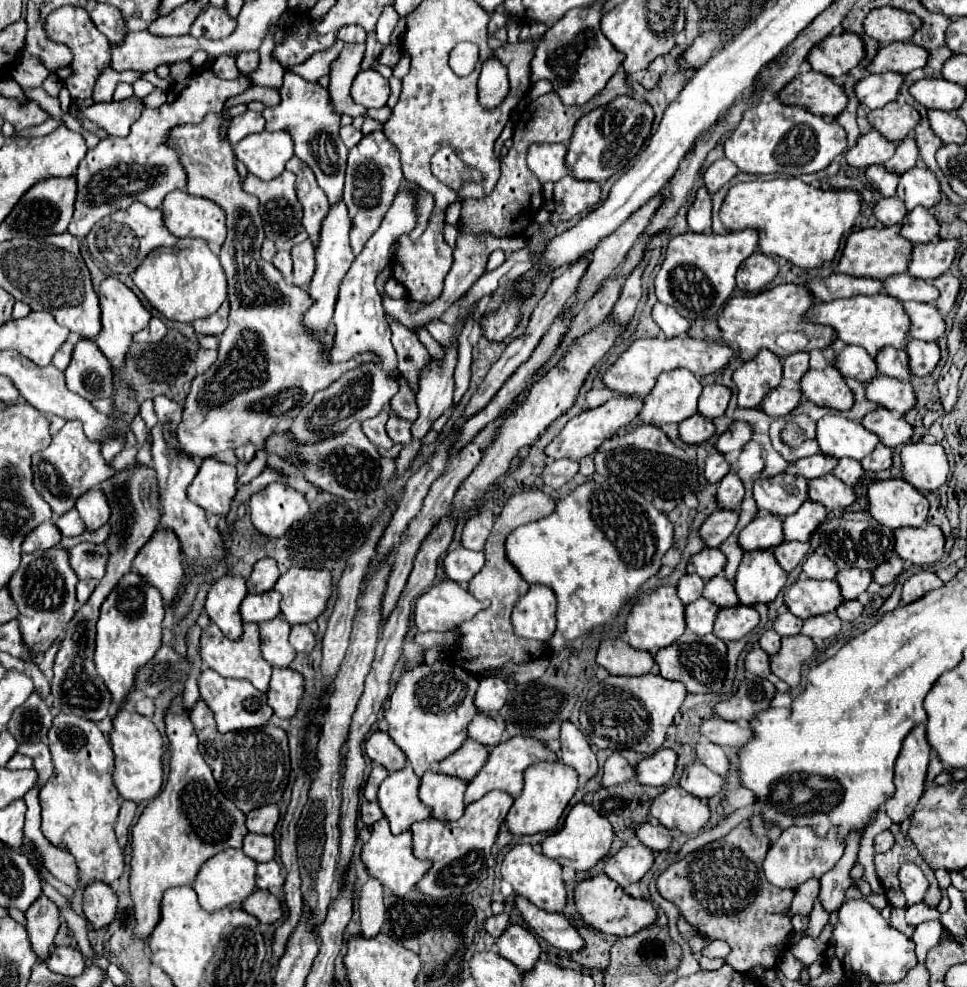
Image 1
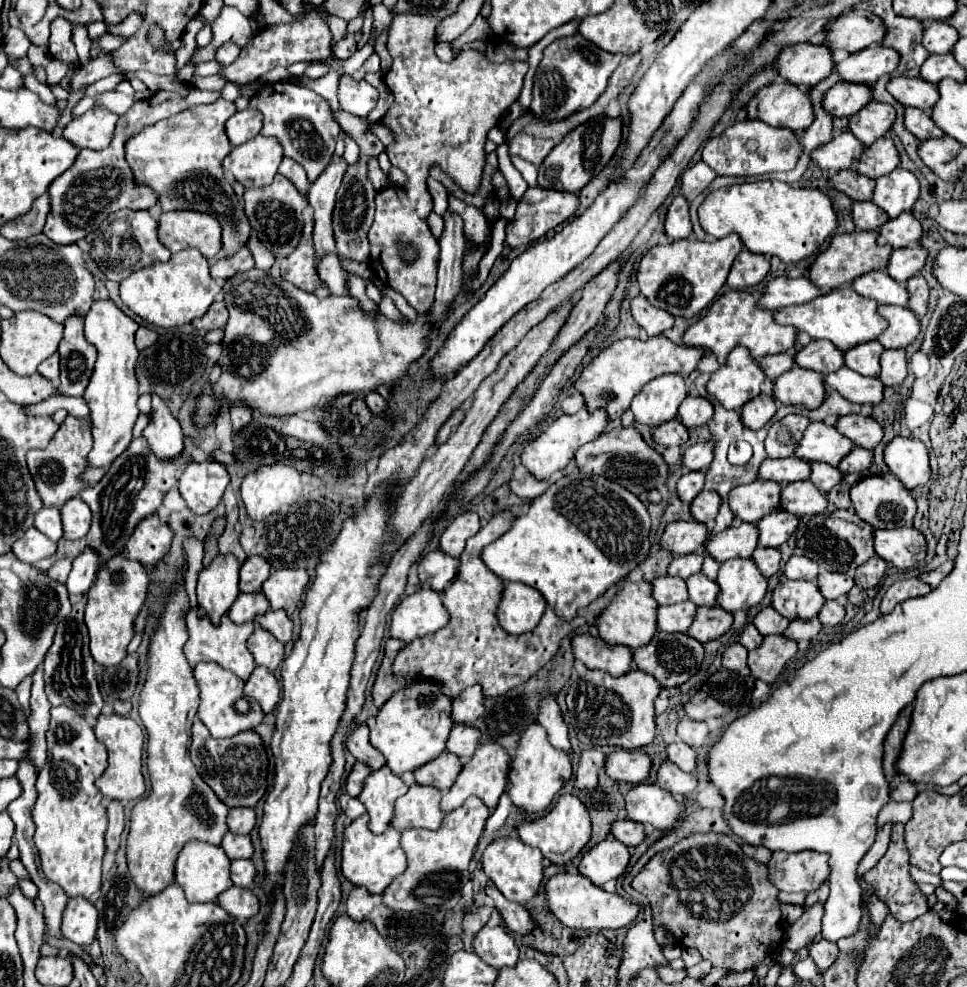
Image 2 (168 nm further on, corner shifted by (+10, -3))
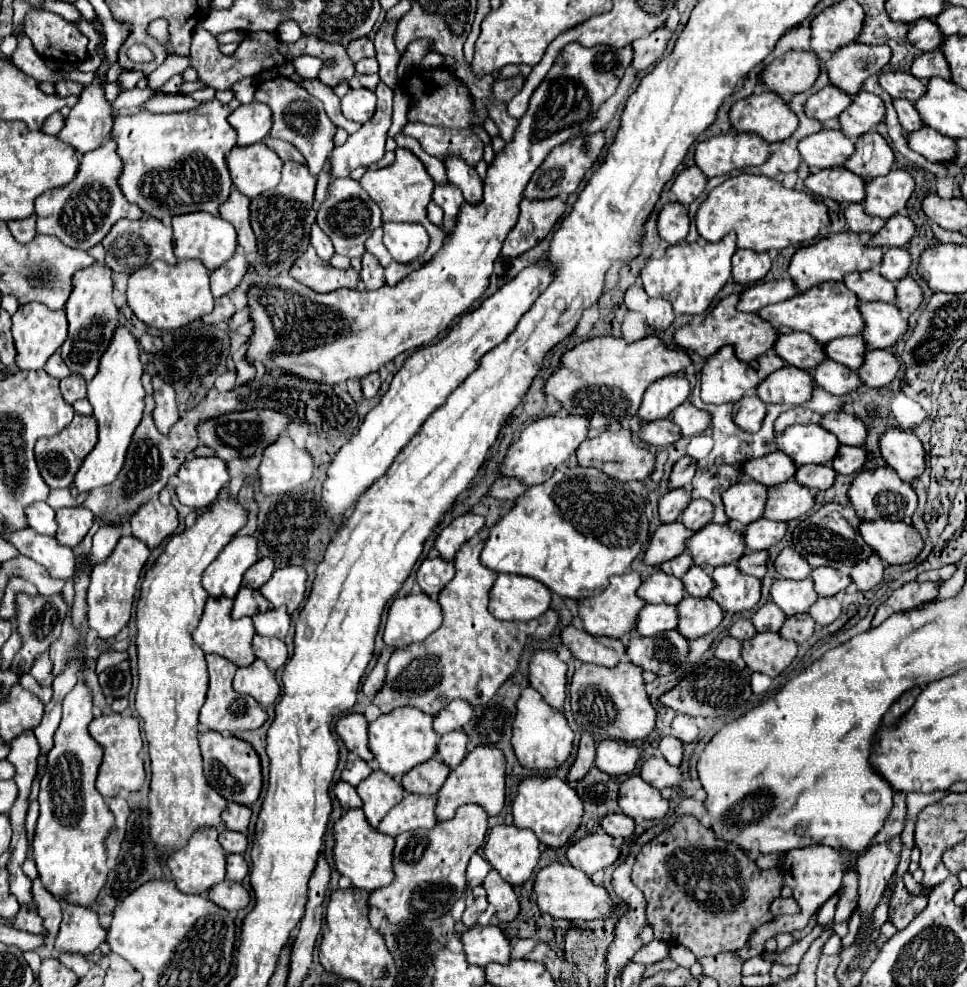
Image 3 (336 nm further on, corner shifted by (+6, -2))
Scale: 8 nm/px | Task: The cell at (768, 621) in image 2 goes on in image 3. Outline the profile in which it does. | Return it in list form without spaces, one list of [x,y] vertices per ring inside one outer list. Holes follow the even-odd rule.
[[[768,601],[754,613],[752,623],[754,623],[756,631],[778,631],[782,627],[784,619],[786,619],[786,615],[782,613],[782,609],[776,607],[772,601]]]

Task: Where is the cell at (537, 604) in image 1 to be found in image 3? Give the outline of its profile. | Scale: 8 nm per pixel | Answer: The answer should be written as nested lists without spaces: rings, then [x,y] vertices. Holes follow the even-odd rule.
[[[500,573],[490,589],[490,613],[502,621],[530,621],[550,607],[550,589],[524,575]]]

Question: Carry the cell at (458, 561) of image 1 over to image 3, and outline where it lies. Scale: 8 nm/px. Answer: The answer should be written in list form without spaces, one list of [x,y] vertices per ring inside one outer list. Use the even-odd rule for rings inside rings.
[[[442,557],[424,559],[416,571],[416,583],[432,599],[438,597],[438,593],[452,581],[452,577],[454,565],[450,561],[444,561]]]

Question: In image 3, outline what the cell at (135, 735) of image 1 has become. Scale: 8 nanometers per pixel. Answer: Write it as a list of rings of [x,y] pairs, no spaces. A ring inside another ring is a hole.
[[[120,713],[100,715],[90,723],[90,735],[104,749],[104,759],[102,759],[102,765],[98,771],[98,781],[96,781],[96,789],[102,793],[102,797],[112,799],[120,793],[120,789],[138,791],[144,783],[144,763],[140,759],[142,737],[140,737],[138,719],[134,719],[130,715],[120,715]]]

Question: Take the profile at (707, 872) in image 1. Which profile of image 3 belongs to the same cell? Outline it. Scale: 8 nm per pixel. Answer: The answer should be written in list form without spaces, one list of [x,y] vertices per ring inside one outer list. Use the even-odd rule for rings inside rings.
[[[682,815],[672,827],[644,843],[632,869],[634,885],[646,897],[654,937],[688,947],[698,959],[746,945],[756,927],[772,921],[770,903],[784,885],[778,869],[760,869],[736,845],[716,839],[694,815]]]

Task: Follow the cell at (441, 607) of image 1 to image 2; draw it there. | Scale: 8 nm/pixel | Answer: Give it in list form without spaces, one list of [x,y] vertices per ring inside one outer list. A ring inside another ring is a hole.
[[[428,586],[406,596],[394,610],[390,622],[392,638],[412,642],[430,632],[436,632],[448,624],[448,610],[442,604],[440,594],[428,590]]]

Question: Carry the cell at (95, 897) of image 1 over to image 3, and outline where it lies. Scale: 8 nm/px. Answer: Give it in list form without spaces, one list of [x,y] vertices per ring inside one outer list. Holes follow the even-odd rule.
[[[68,905],[64,909],[64,919],[56,935],[54,947],[58,951],[78,951],[92,953],[106,939],[106,931],[98,923],[98,915],[92,909],[80,905]]]

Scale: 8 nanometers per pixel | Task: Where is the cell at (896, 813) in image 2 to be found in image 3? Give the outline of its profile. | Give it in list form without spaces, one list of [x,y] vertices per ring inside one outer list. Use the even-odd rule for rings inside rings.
[[[936,791],[936,793],[930,793],[930,795],[908,793],[908,795],[906,795],[906,799],[908,799],[908,817],[911,819],[917,818],[917,815],[926,807],[926,805],[938,803],[938,801],[944,799],[946,795],[948,795],[948,791]]]

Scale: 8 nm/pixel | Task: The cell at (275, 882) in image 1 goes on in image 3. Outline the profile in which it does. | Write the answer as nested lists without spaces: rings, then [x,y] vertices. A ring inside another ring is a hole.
[[[226,855],[226,879],[240,883],[248,875],[248,863],[242,855]]]

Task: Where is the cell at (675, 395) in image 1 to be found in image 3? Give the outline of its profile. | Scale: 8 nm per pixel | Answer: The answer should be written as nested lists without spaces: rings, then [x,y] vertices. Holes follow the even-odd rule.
[[[668,375],[664,379],[658,379],[646,389],[638,415],[642,421],[668,417],[680,403],[688,399],[688,393],[690,393],[690,385],[686,377]]]

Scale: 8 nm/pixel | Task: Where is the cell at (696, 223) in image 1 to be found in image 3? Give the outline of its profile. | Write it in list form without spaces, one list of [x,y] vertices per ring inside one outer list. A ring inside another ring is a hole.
[[[672,201],[662,207],[658,213],[658,233],[668,245],[676,245],[678,241],[684,241],[688,235],[688,211],[684,205]]]

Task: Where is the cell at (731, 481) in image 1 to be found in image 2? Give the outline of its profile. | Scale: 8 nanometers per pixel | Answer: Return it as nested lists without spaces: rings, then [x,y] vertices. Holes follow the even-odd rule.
[[[702,490],[690,504],[690,512],[694,516],[694,520],[710,524],[720,508],[720,494],[712,492],[712,490]]]

